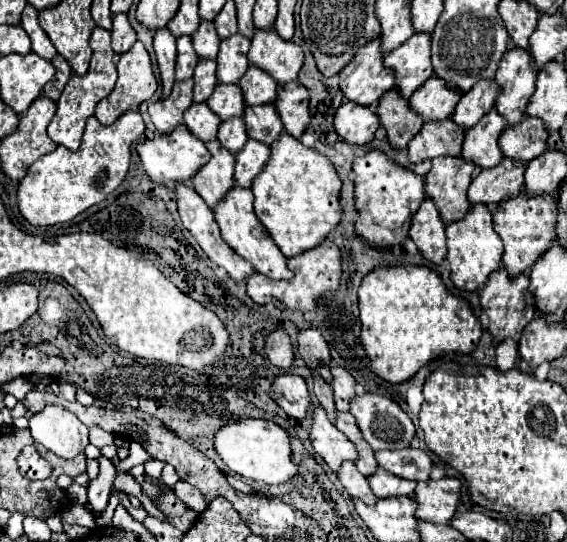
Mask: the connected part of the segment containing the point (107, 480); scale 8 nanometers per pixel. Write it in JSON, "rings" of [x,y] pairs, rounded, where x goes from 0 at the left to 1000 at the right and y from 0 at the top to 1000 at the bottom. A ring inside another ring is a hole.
{"rings":[[[175,843],[175,884],[160,887],[153,899],[157,899],[157,928],[160,928],[160,943],[164,946],[178,946],[189,928],[192,928],[192,906],[199,899],[199,880],[203,880],[203,862],[196,854],[196,847],[189,843]]]}

